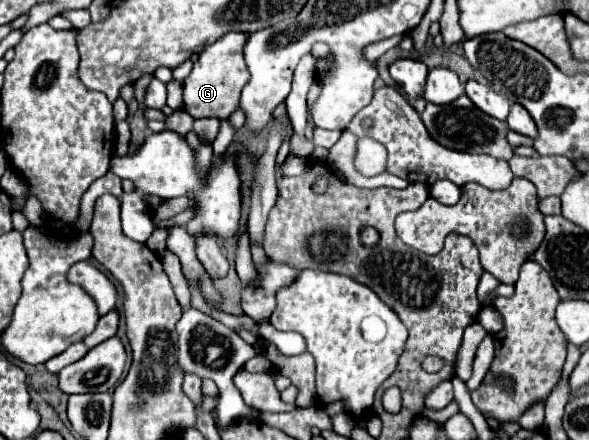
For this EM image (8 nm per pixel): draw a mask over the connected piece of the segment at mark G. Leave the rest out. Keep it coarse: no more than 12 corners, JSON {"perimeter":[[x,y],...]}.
{"perimeter":[[248,33],[204,47],[184,79],[184,111],[228,119],[250,79]]}

